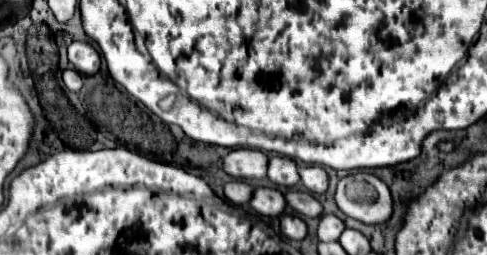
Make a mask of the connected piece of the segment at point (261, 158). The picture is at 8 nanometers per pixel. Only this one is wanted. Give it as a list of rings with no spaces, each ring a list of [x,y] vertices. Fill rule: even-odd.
[[[238,148],[224,156],[222,168],[232,178],[264,178],[268,168],[268,156],[260,150]]]

